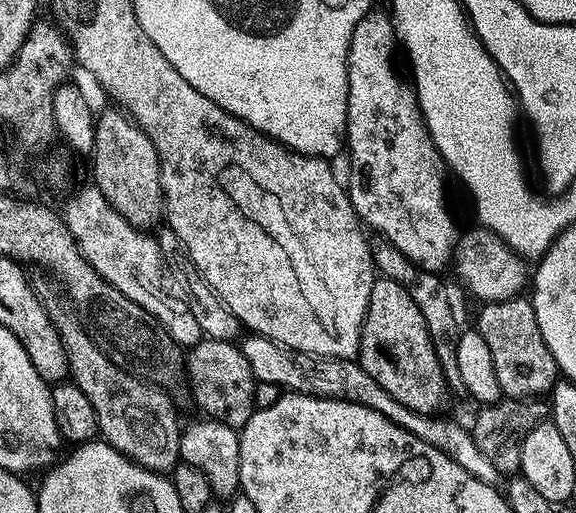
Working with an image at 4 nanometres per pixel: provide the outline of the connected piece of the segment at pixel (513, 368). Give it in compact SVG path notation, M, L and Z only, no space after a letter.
M519 297L487 303L481 309L483 311L478 315L476 330L492 352L492 365L496 365L496 378L500 380L503 396L531 401L549 396L554 384L559 382L560 372L552 357L552 349L544 345L540 325L536 325L533 302L529 298Z

